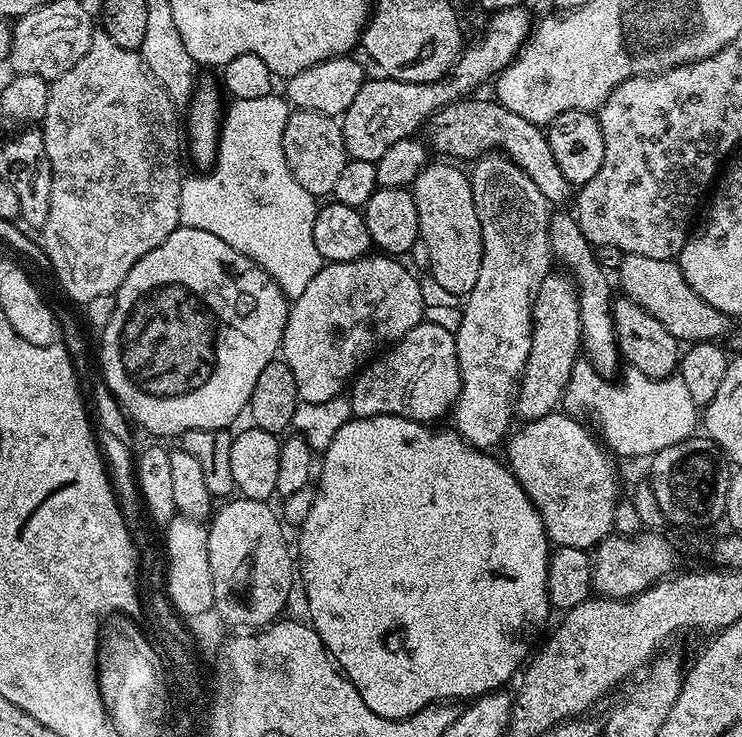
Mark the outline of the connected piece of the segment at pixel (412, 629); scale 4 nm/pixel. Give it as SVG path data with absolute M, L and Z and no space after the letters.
M357 416L357 417L355 417L355 418L353 418L353 419L351 419L351 420L348 420L348 421L347 421L347 422L346 422L346 426L342 426L342 430L338 430L338 434L334 434L334 442L330 442L330 446L329 446L329 447L328 447L328 448L325 448L325 449L324 449L324 451L323 451L323 453L322 453L322 459L324 459L324 465L322 465L322 466L321 466L321 468L320 468L320 465L319 465L319 468L318 468L318 480L319 480L319 476L320 476L320 488L319 488L319 487L318 487L318 491L317 491L317 492L316 492L316 497L315 497L315 498L314 498L314 502L313 502L313 503L312 503L312 505L311 505L311 506L310 506L310 514L306 514L306 518L305 518L305 519L304 519L304 523L303 523L303 524L301 524L301 525L299 525L299 528L298 528L298 532L300 532L300 552L299 552L299 548L298 548L298 576L299 576L299 579L300 579L300 576L301 576L301 578L302 578L302 579L304 579L304 596L305 596L305 598L306 598L306 599L308 599L308 616L309 616L309 617L308 617L308 616L307 616L307 619L308 619L308 620L309 620L309 621L310 621L310 623L311 623L311 625L312 625L312 627L313 627L313 628L315 628L315 630L316 630L316 633L318 633L318 634L319 634L319 635L320 635L320 637L321 637L321 638L322 638L322 642L323 642L323 643L324 643L324 644L325 644L325 645L326 645L326 647L328 647L328 650L329 650L329 652L331 652L331 653L332 653L332 659L333 659L333 660L335 660L335 661L336 661L336 663L337 663L337 665L338 665L338 667L339 667L339 669L340 669L340 671L341 671L341 672L343 672L343 673L344 673L344 675L345 675L345 676L347 676L347 677L348 677L348 681L349 681L349 682L351 682L351 684L352 684L352 685L354 685L354 686L355 686L355 688L356 688L356 689L357 689L357 690L358 690L358 694L362 694L362 702L366 702L366 706L370 706L370 710L374 710L374 714L378 714L378 715L379 715L379 716L381 716L381 717L382 717L382 718L390 718L390 719L391 719L391 720L405 720L405 719L406 719L406 718L407 718L407 717L408 717L408 716L413 716L413 714L415 714L415 712L417 712L417 711L418 711L418 710L422 710L422 709L423 709L423 708L425 708L425 707L426 707L426 706L430 706L430 705L431 705L431 704L438 704L438 703L441 703L441 702L468 702L468 701L471 701L471 700L472 700L472 699L473 699L473 698L475 698L475 697L478 697L478 696L487 696L487 695L488 695L488 693L490 693L490 692L495 692L495 691L497 691L497 690L500 690L500 689L503 689L503 688L504 688L504 687L505 687L505 685L504 685L504 683L506 683L506 682L507 682L507 680L508 680L508 679L510 679L510 678L511 678L511 676L512 676L512 675L514 675L514 676L513 676L513 677L515 677L515 676L516 676L516 675L517 675L517 673L519 673L519 672L520 672L520 671L521 671L521 669L523 669L523 668L524 668L524 667L525 667L525 664L526 664L526 661L527 661L527 660L528 660L528 659L529 659L529 656L530 656L530 651L529 651L529 652L528 652L528 643L530 643L530 642L531 642L531 640L532 640L532 628L540 628L540 627L542 627L542 626L543 626L543 624L544 624L544 623L546 623L546 622L547 622L547 620L548 620L548 612L549 612L549 613L550 613L550 605L549 605L549 603L548 603L548 557L549 557L549 555L550 555L550 541L549 541L549 539L548 539L548 532L547 532L547 531L546 531L546 530L545 530L545 529L544 529L544 523L543 523L543 522L542 522L542 518L541 518L541 517L540 517L540 512L539 512L539 510L537 510L537 508L536 508L536 507L535 507L535 506L534 506L534 502L533 502L533 501L532 501L532 500L531 500L531 499L530 499L530 498L529 498L529 496L527 496L527 495L526 495L526 493L524 493L524 491L523 491L523 490L522 490L522 486L521 486L521 485L520 485L520 483L519 483L519 482L518 482L518 478L517 478L517 477L516 477L516 476L515 476L515 474L514 474L514 473L513 473L513 472L512 472L512 469L511 469L511 468L509 468L509 467L508 467L508 465L507 465L507 463L504 463L504 462L501 462L501 461L500 461L500 464L499 464L499 462L498 462L498 461L496 461L496 460L495 460L495 458L494 458L494 457L492 457L492 454L489 454L489 453L488 453L488 452L487 452L487 451L484 451L484 450L481 450L481 449L479 449L479 448L475 448L475 446L473 446L473 445L472 445L472 444L470 444L470 443L468 443L468 441L467 441L467 440L465 440L465 439L464 439L464 437L463 437L463 436L461 436L461 435L460 435L460 433L459 433L459 432L457 432L457 431L455 431L455 430L453 430L453 429L452 429L452 428L451 428L451 427L448 427L448 428L449 428L449 429L448 429L448 428L436 428L436 427L440 427L440 426L433 426L433 425L432 425L432 424L431 424L431 423L428 423L428 422L421 422L421 421L419 421L419 420L411 420L411 419L410 419L410 418L402 418L402 417L401 417L401 416Z

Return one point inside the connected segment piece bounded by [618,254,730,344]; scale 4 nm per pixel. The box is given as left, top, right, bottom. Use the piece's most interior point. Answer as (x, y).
(658, 285)

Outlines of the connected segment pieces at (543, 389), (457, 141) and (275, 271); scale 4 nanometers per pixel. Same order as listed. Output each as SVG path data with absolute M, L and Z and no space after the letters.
M550 274L538 286L532 307L532 349L520 376L514 405L515 415L524 422L548 416L561 407L570 374L582 352L582 322L575 283L571 275L556 275Z
M476 99L455 100L450 106L434 113L426 125L427 147L433 153L441 152L444 155L441 157L455 158L457 161L468 160L467 162L475 161L481 156L487 156L499 150L536 183L538 190L542 190L542 194L548 199L549 205L567 205L564 203L567 200L569 203L573 199L574 185L568 181L566 174L562 174L562 169L554 158L547 131L541 125L526 122L526 118L506 110L506 106L502 106L495 99Z
M273 94L266 98L232 100L227 105L222 120L220 149L216 163L207 174L196 174L193 180L185 179L180 186L180 223L185 228L206 230L222 238L226 246L234 246L246 258L250 258L279 288L289 301L298 299L306 286L310 286L314 274L322 270L326 261L314 246L314 218L318 211L317 197L311 196L298 186L290 166L286 166L286 154L282 150L282 134L290 115L290 105L283 95Z

